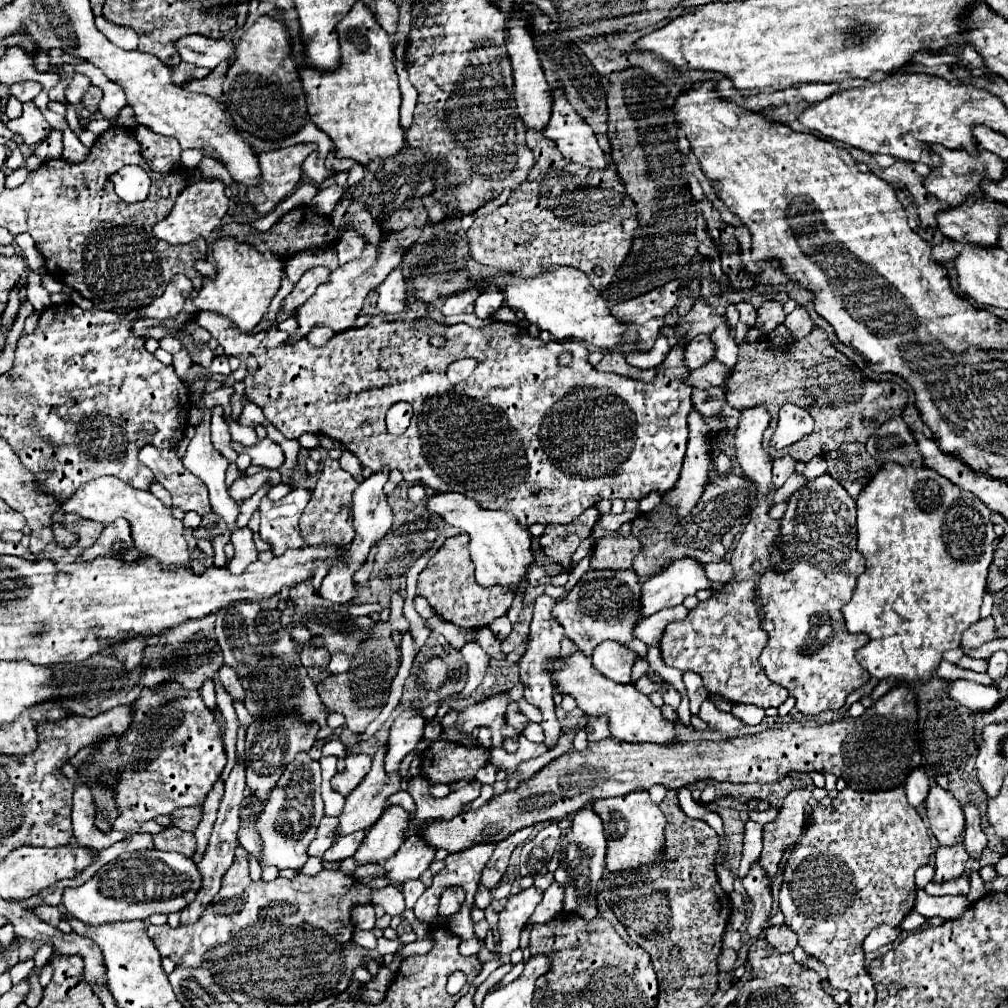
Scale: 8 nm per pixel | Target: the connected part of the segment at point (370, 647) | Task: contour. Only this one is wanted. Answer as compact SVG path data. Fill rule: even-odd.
M395 591L391 593L391 617L389 623L381 623L377 627L377 631L363 641L359 653L355 655L351 669L347 673L341 675L329 675L327 679L317 683L317 691L321 695L321 699L325 701L325 707L331 711L337 711L345 717L345 725L353 731L353 733L363 733L367 729L367 725L381 713L383 705L387 703L389 697L389 683L391 679L397 675L399 669L399 651L391 639L391 631L409 631L409 625L401 613L403 609L403 599L401 595Z

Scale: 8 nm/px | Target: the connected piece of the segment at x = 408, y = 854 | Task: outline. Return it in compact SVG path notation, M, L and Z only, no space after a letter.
M411 833L409 841L405 841L401 845L401 849L391 859L385 861L387 871L385 871L383 879L389 885L401 889L401 885L407 879L417 879L425 869L429 869L433 855L435 855L435 849L425 847L425 843L419 837L413 837L413 833Z

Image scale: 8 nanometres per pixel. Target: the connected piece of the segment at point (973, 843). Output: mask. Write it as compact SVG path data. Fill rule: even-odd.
M967 803L963 807L965 813L965 821L967 821L967 829L965 829L965 849L969 853L969 857L979 859L983 849L987 847L987 835L981 831L981 815L979 809L973 803Z

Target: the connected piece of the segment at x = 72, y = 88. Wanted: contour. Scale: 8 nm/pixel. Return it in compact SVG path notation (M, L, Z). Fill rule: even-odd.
M75 75L73 77L73 81L71 81L71 85L67 87L67 91L65 91L65 97L67 97L67 101L73 105L73 107L81 107L81 99L83 99L83 95L87 93L87 89L89 89L89 79L85 77L85 75Z

